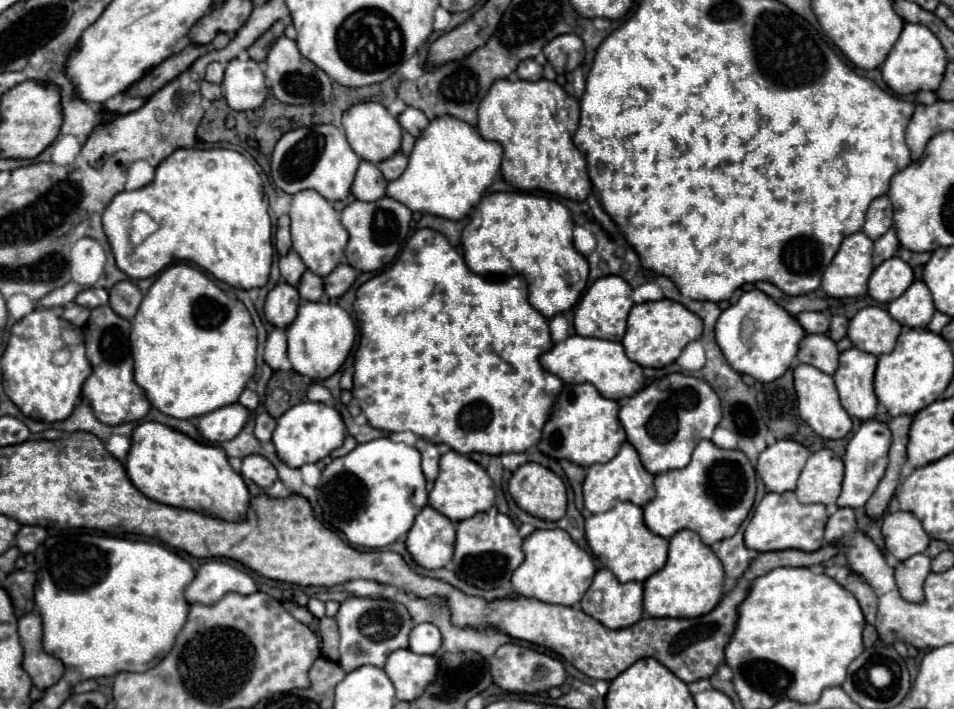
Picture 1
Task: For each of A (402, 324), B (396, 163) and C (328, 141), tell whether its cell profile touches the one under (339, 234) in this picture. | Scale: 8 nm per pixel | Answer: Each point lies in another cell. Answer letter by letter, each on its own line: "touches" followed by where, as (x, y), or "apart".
A: apart
B: apart
C: touches (316, 192)

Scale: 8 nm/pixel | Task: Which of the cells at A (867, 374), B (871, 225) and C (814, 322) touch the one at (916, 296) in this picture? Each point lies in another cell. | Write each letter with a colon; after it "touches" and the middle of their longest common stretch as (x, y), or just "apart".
A: apart
B: apart
C: apart

